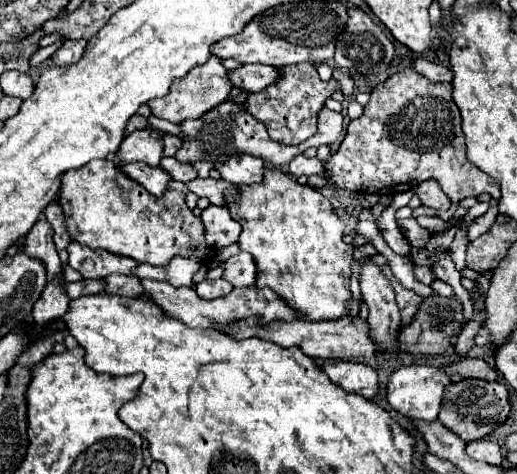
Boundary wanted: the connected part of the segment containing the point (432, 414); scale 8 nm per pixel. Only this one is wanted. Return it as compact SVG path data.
M405 365L393 371L387 385L387 401L389 405L407 419L419 419L419 421L435 421L439 415L441 395L445 385L449 383L449 377L443 369L431 367L431 365Z

